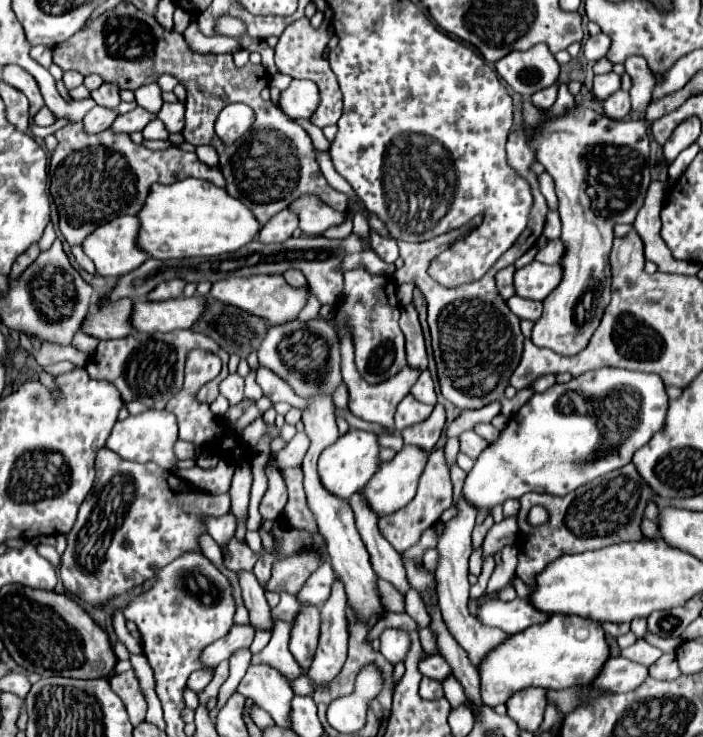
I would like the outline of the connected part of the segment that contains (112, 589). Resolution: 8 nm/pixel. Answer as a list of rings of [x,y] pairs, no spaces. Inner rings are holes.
[[[103,447],[97,453],[95,469],[97,469],[97,477],[95,477],[93,489],[81,503],[77,521],[67,535],[67,551],[61,557],[61,569],[59,569],[59,577],[65,589],[89,603],[105,603],[115,595],[125,595],[133,591],[133,587],[139,587],[147,579],[153,579],[153,575],[161,567],[165,567],[185,551],[191,551],[191,549],[199,551],[197,537],[205,533],[201,515],[221,517],[229,513],[229,507],[231,507],[227,493],[205,495],[205,493],[193,491],[193,487],[189,487],[173,473],[161,471],[161,467],[153,463],[141,465],[141,463],[125,461],[107,447]]]

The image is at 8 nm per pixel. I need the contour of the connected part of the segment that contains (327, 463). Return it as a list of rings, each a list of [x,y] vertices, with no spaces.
[[[347,431],[343,437],[337,439],[337,443],[329,445],[321,457],[319,457],[319,477],[321,485],[337,495],[339,499],[349,499],[355,491],[367,485],[367,481],[375,475],[379,467],[379,445],[377,445],[377,435],[367,433],[367,431]]]

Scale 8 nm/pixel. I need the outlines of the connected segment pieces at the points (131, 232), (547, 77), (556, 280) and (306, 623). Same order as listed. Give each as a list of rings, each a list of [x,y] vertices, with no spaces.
[[[125,215],[125,217],[117,217],[111,219],[103,225],[99,225],[93,233],[89,233],[85,237],[85,241],[81,243],[85,255],[95,263],[95,269],[99,275],[103,277],[121,277],[133,269],[137,269],[147,255],[143,251],[137,251],[137,217],[133,215]]]
[[[543,43],[527,51],[505,55],[495,63],[495,69],[503,81],[525,99],[545,87],[551,87],[559,75],[559,63]]]
[[[533,261],[515,271],[515,291],[519,297],[543,301],[561,283],[561,277],[561,265],[545,265]]]
[[[301,605],[301,615],[297,623],[293,623],[289,651],[293,653],[295,661],[303,671],[307,671],[313,663],[317,641],[319,641],[319,609]]]

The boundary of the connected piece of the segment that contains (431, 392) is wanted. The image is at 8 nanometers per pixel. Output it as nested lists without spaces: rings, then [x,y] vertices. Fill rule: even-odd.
[[[425,369],[425,371],[419,375],[417,383],[411,387],[411,395],[413,395],[415,399],[419,399],[421,403],[435,405],[437,395],[435,395],[435,389],[433,389],[433,379],[431,379],[429,369]]]

